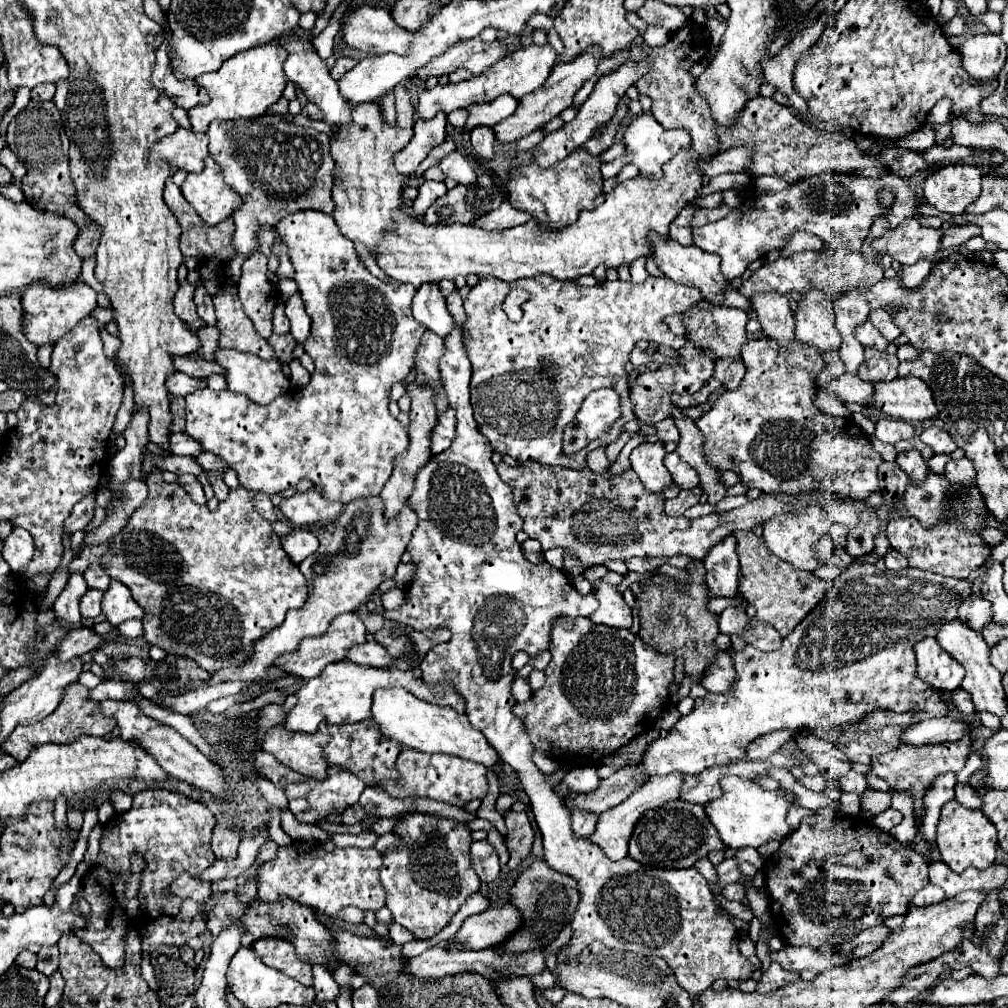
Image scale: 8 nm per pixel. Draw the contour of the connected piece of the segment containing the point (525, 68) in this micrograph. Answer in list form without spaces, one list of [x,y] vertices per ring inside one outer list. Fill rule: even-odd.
[[[531,44],[531,46],[527,46],[527,50],[519,50],[511,56],[495,62],[483,74],[473,76],[467,82],[457,82],[457,84],[449,82],[447,86],[435,86],[433,90],[423,88],[417,94],[415,120],[431,120],[439,112],[449,114],[457,108],[469,108],[471,104],[485,104],[485,102],[495,100],[499,94],[509,94],[515,100],[521,100],[525,94],[535,92],[537,88],[541,88],[545,84],[545,80],[549,78],[551,70],[555,66],[555,60],[557,60],[557,54],[549,44],[545,44],[545,46]]]

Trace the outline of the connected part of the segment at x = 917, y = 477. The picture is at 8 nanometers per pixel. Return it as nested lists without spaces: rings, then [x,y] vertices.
[[[917,448],[911,450],[911,452],[897,454],[895,462],[911,476],[913,482],[921,482],[925,478],[925,474],[927,474],[927,464],[925,464],[925,460],[923,460],[923,456],[921,456],[921,452]]]

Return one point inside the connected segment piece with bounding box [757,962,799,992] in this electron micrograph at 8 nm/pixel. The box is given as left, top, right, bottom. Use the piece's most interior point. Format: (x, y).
(775, 977)

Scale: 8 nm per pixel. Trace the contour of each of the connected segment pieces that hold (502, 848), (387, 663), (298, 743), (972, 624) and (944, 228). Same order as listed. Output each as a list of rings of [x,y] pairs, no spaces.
[[[495,827],[488,831],[487,841],[497,850],[499,855],[500,865],[505,865],[509,860],[509,852],[504,843],[502,835]]]
[[[365,642],[363,646],[353,646],[351,654],[347,658],[355,664],[363,666],[373,666],[373,668],[393,668],[393,658],[391,654],[379,646],[377,642]]]
[[[275,726],[267,732],[263,742],[263,750],[271,752],[279,762],[289,766],[291,770],[315,778],[327,778],[327,758],[323,756],[323,748],[331,740],[327,726],[321,726],[315,734],[295,734],[281,726]]]
[[[971,596],[967,602],[963,602],[959,606],[959,620],[965,622],[971,630],[983,632],[983,628],[993,622],[991,604],[985,598],[981,598],[981,596],[979,598]]]
[[[941,224],[941,232],[943,232],[943,238],[941,238],[941,246],[939,248],[945,250],[945,248],[951,248],[951,246],[963,244],[971,236],[977,236],[979,234],[979,228],[977,226],[971,226],[971,224],[963,226]]]

